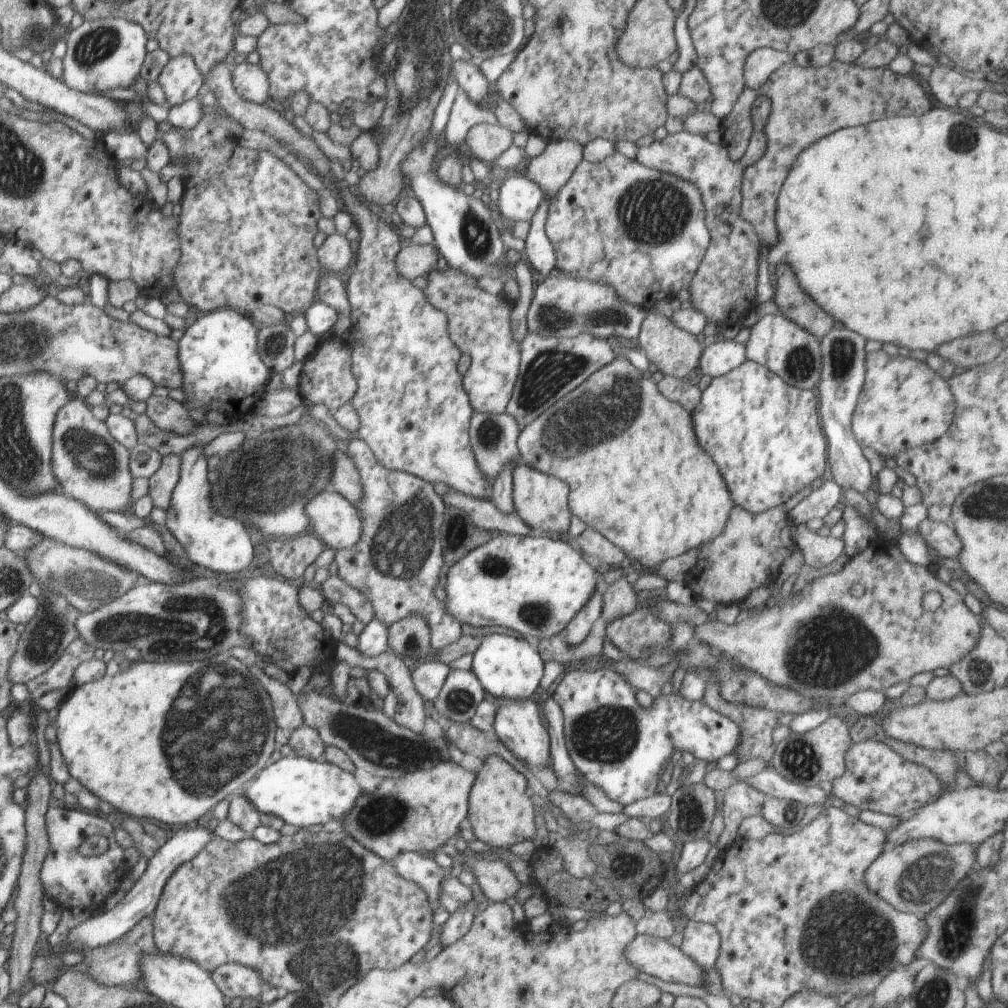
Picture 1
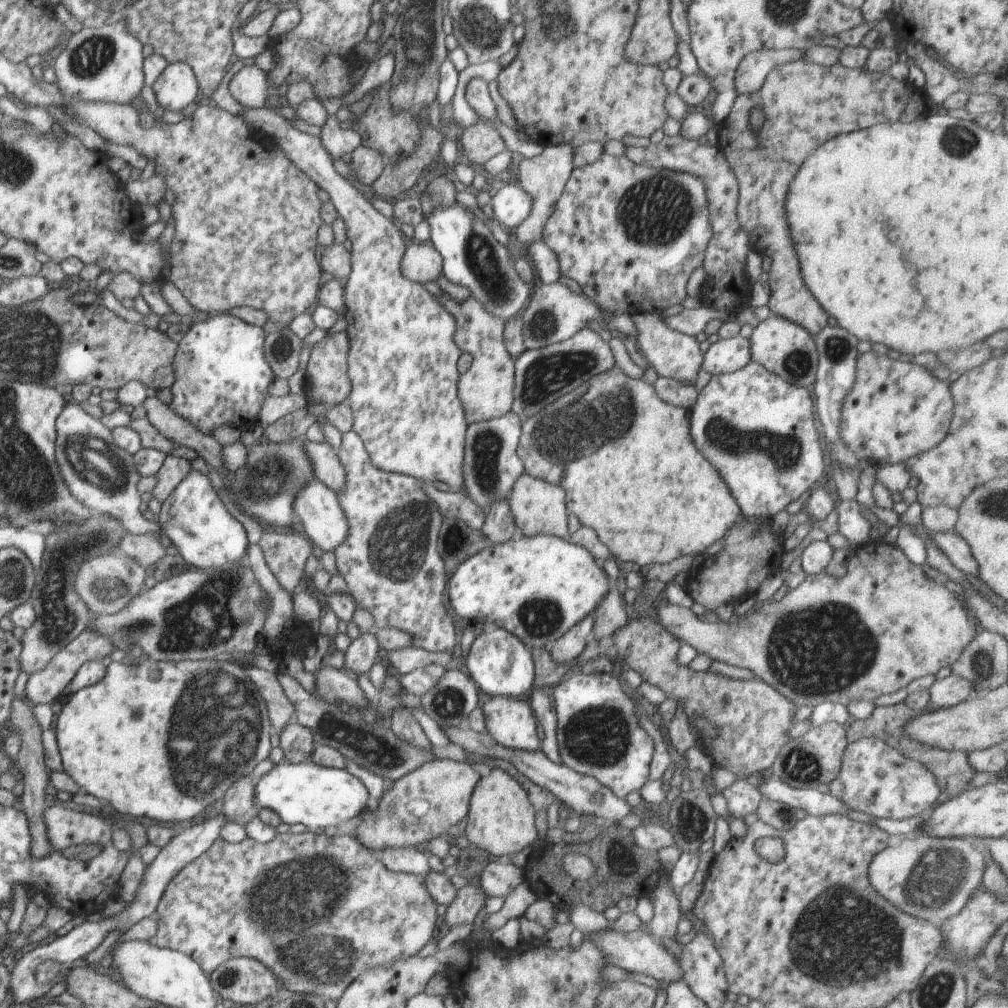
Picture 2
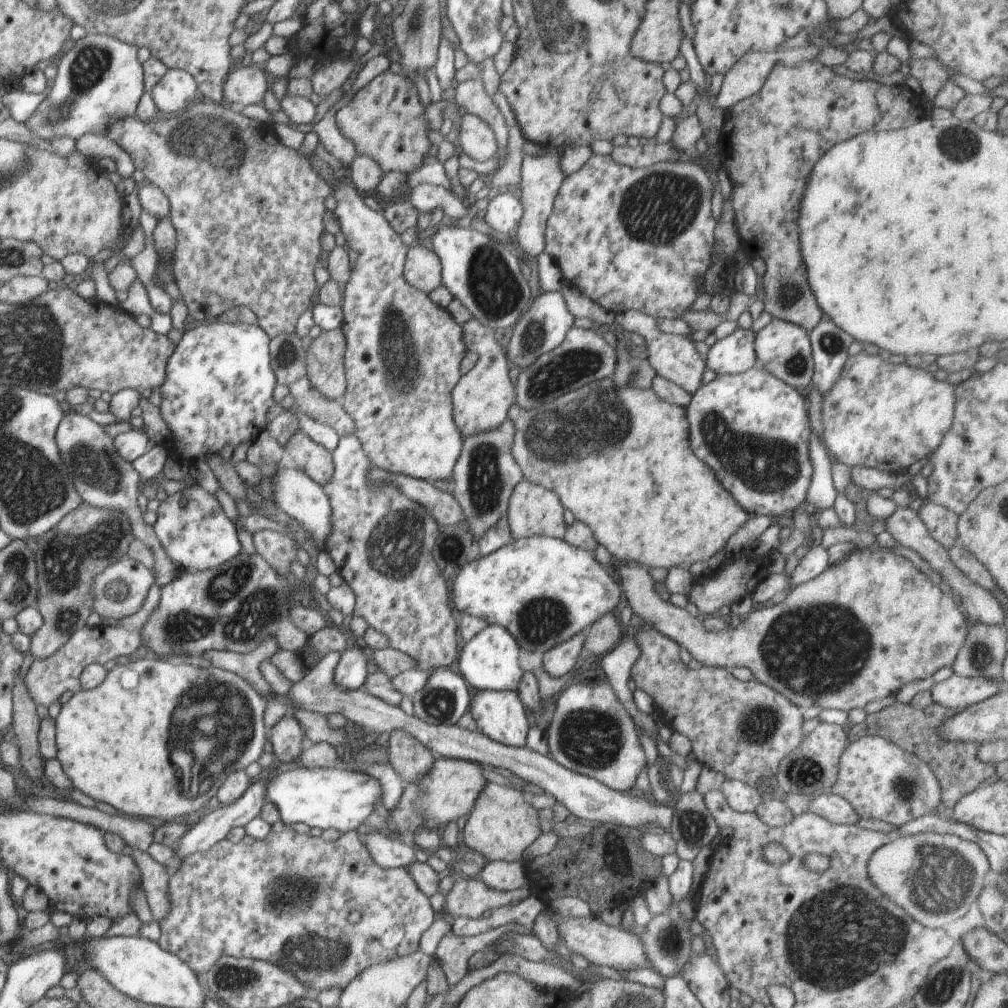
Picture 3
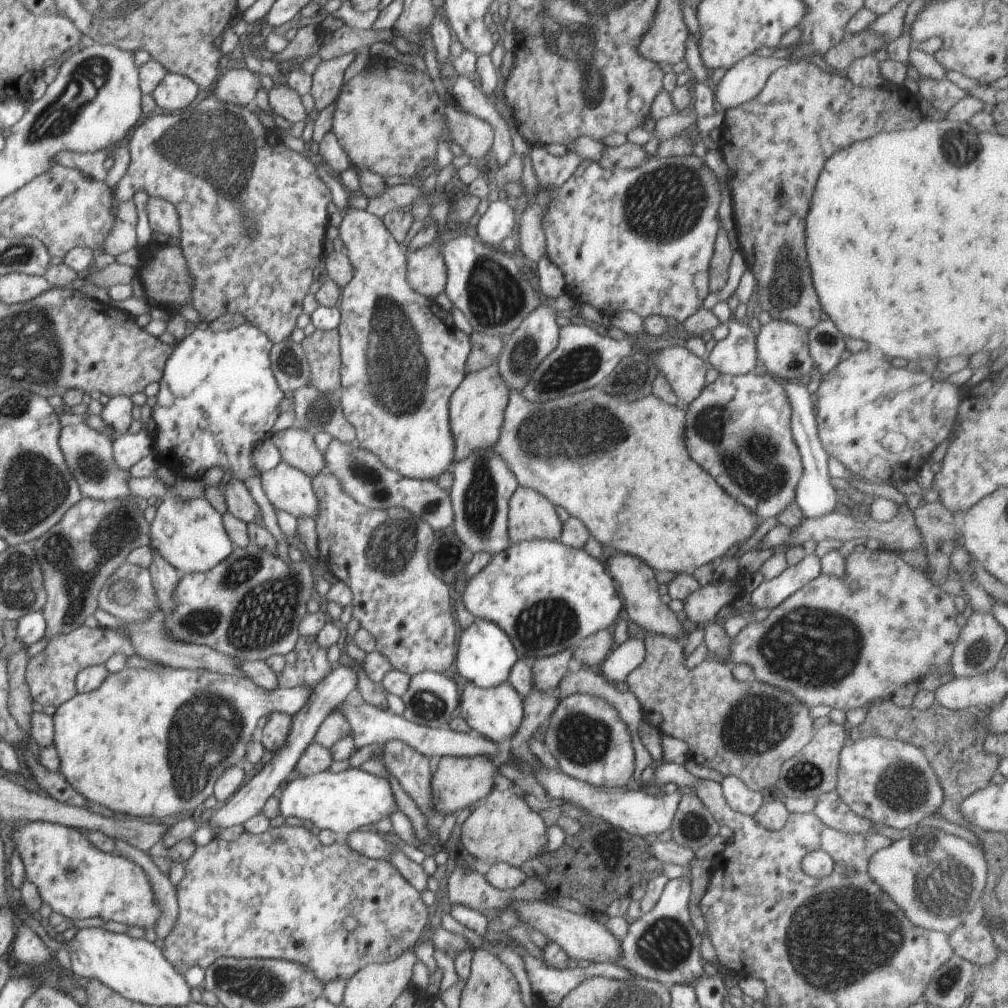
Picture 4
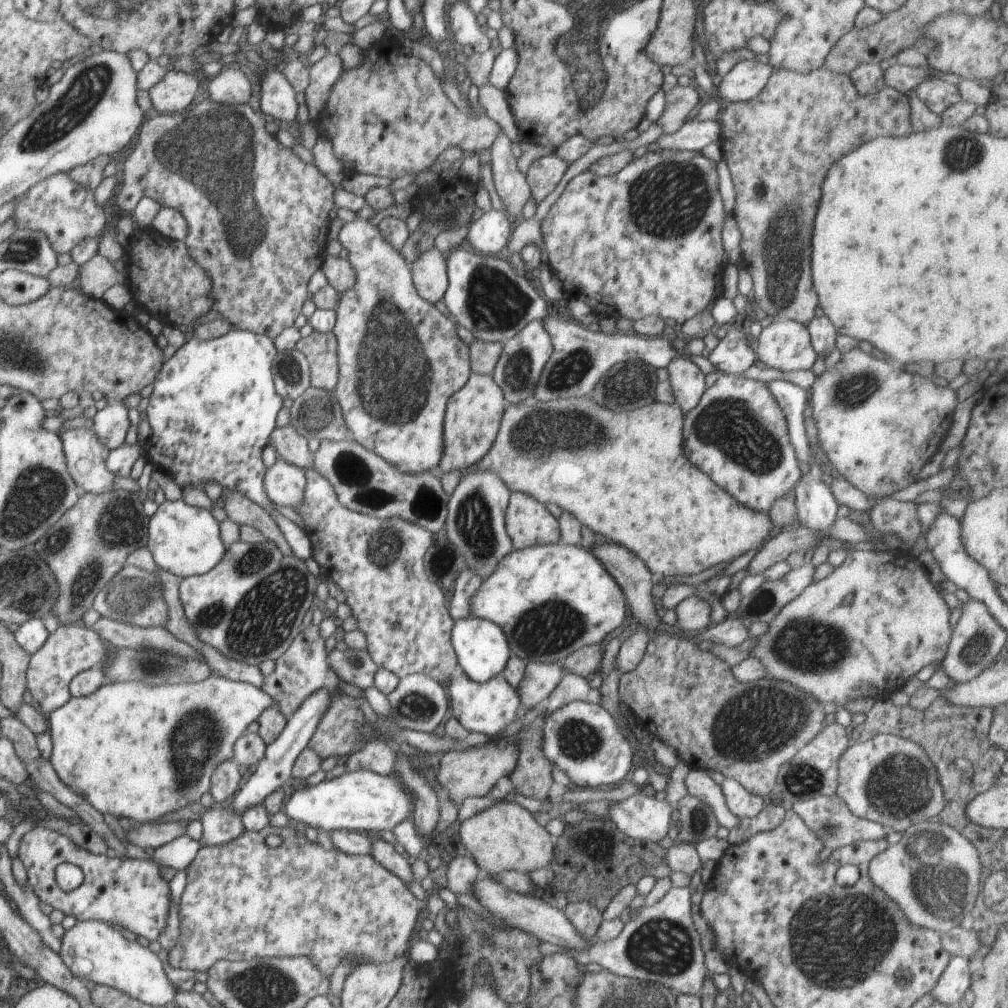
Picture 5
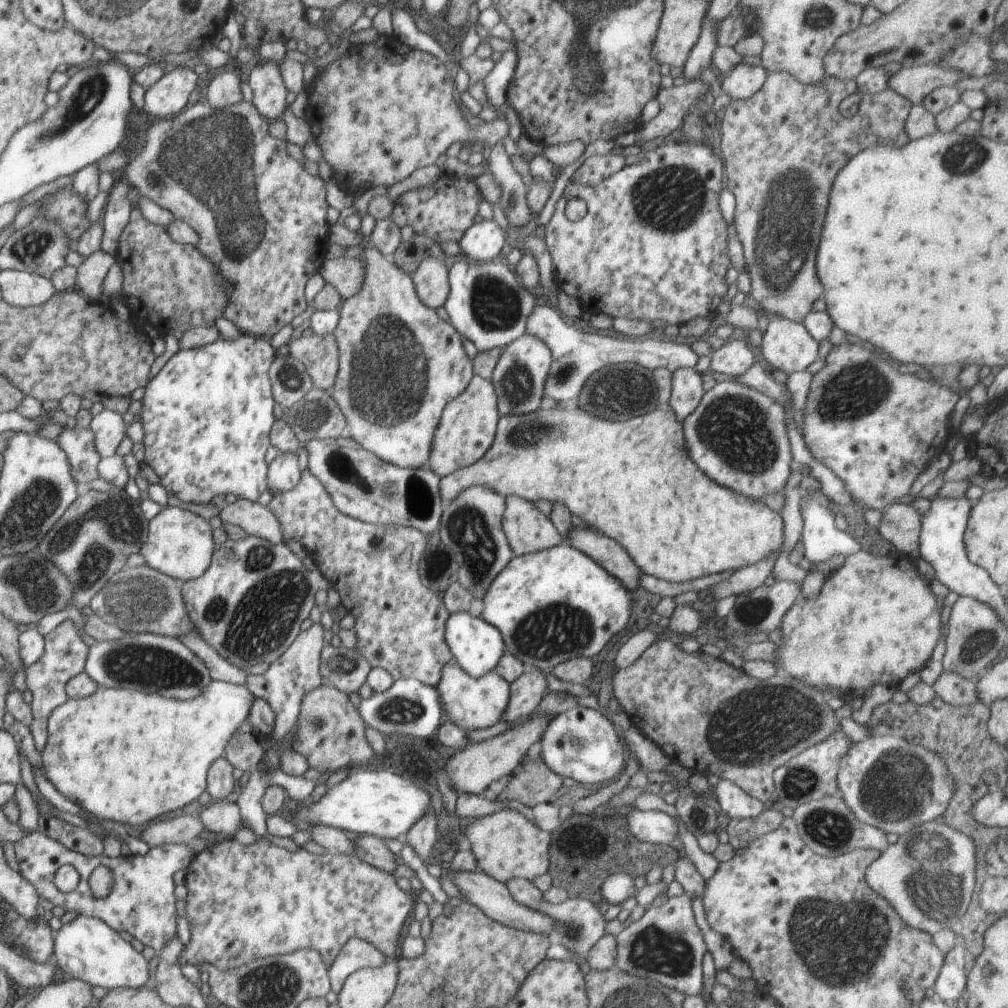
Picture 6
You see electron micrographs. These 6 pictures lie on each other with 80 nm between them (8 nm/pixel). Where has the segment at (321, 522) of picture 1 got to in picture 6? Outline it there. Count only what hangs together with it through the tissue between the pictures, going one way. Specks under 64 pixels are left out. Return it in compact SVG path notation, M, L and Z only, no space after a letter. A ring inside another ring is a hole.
M280 453L270 462L267 471L267 486L270 492L286 493L298 486L301 480L300 460L297 454Z

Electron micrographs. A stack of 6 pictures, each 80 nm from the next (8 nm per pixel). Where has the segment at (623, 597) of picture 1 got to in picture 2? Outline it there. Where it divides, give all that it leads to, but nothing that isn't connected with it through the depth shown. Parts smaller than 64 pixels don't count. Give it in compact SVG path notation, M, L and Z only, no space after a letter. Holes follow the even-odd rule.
M612 583L606 598L600 602L593 613L593 630L595 638L613 637L628 622L629 610L622 604L622 596L617 583Z

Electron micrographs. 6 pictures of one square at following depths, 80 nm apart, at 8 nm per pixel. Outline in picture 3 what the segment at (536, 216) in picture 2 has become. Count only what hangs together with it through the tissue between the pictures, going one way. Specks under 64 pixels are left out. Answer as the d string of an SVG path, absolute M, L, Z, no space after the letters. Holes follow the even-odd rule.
M552 149L546 150L546 154L542 156L524 156L524 164L521 168L522 188L521 203L523 206L523 215L521 216L519 227L513 233L518 244L528 256L537 257L545 252L545 226L547 218L552 214L554 201L558 194L560 185L566 176L559 168L559 158L563 152L556 154Z

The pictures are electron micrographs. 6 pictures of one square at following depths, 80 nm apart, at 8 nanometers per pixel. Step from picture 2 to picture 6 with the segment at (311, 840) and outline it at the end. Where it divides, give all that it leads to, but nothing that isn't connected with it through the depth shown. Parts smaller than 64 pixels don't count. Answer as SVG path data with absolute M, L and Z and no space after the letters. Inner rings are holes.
M269 835L258 836L258 839L251 845L241 844L236 842L235 839L227 839L217 845L207 847L193 858L187 868L188 874L186 874L185 880L188 896L185 902L182 903L183 916L188 921L191 937L190 942L180 952L180 960L178 962L180 962L181 967L184 964L191 964L196 967L197 964L206 963L216 966L220 971L232 970L236 966L242 966L242 964L247 964L260 958L292 954L292 952L298 952L298 950L314 948L314 950L318 950L322 962L329 969L330 962L334 962L334 958L338 956L342 946L352 938L366 940L368 944L372 944L377 950L380 950L388 960L393 959L396 950L398 950L398 943L402 942L404 935L406 935L406 932L402 930L406 918L407 916L409 918L413 917L416 896L400 889L396 877L371 866L368 862L362 862L358 856L328 851L324 854L314 854L307 851L304 846L298 846L296 852L291 852L284 846L272 844L269 838Z

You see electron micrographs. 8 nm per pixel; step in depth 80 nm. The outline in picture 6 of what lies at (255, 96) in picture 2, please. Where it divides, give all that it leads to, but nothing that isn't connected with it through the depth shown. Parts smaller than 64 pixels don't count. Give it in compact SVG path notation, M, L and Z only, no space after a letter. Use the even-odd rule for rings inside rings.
M217 70L216 76L206 86L206 102L211 109L225 109L243 101L240 72Z

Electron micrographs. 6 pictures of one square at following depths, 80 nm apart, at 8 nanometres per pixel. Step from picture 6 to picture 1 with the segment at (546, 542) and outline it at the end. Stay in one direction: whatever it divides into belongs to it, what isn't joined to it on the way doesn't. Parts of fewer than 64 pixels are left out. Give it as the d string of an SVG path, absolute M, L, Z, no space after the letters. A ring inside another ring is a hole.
M523 462L513 472L513 505L526 525L536 533L566 535L572 514L568 506L569 486L560 479L538 472Z

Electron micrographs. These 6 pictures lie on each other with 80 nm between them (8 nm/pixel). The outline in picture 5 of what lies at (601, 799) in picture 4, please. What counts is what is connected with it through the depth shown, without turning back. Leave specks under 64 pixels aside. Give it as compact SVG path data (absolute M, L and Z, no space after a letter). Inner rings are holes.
M637 793L614 802L608 815L624 835L655 844L670 832L675 808L665 799L657 800L656 796Z

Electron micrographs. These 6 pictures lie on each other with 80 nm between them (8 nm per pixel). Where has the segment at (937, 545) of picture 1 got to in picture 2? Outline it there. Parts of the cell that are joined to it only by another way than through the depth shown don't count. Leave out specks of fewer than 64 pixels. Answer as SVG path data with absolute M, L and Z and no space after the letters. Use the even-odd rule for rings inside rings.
M956 532L932 533L929 537L946 553L952 564L968 576L979 576L976 559L972 556L968 543Z

